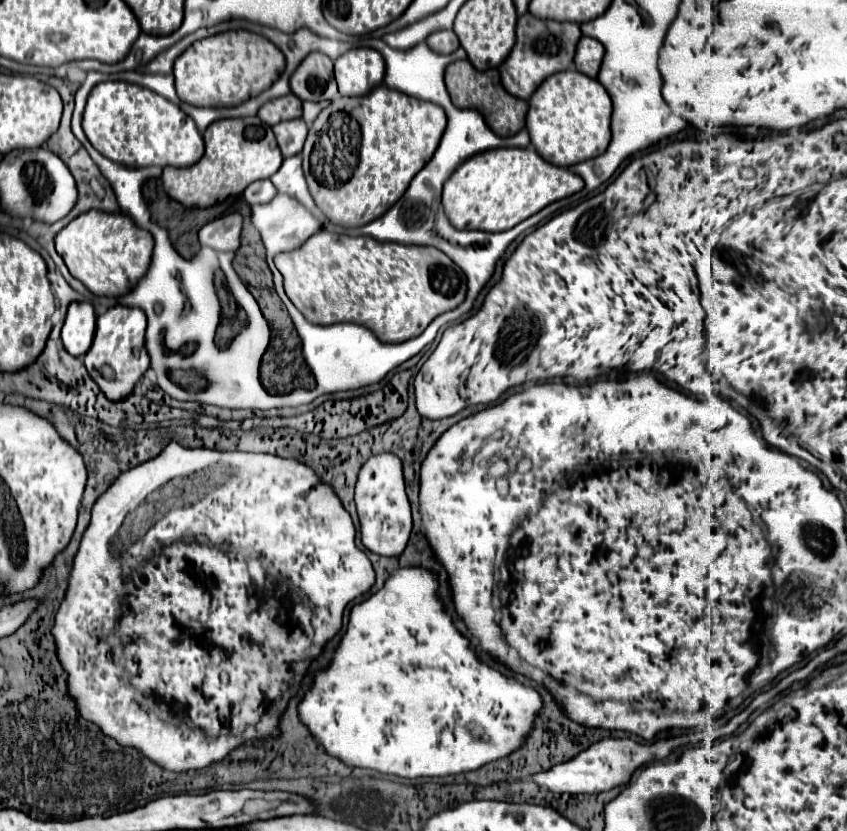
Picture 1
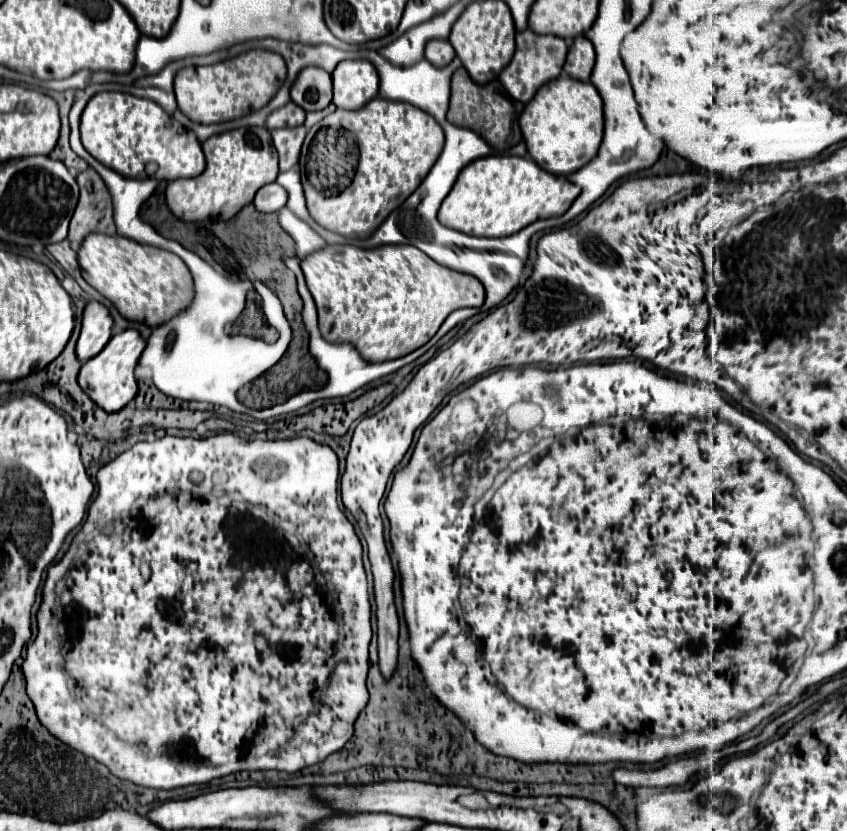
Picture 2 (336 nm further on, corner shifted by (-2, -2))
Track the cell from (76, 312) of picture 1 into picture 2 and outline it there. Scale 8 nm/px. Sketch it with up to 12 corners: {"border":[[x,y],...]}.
{"border":[[98,301],[84,309],[78,359],[86,363],[112,337],[112,317]]}

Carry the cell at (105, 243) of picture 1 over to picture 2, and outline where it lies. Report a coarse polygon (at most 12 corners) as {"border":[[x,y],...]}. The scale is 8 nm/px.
{"border":[[88,237],[84,279],[124,319],[186,311],[184,261],[126,237]]}

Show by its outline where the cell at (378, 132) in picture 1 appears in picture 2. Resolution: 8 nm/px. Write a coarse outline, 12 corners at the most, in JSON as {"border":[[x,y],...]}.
{"border":[[372,99],[304,141],[312,219],[366,239],[444,147],[426,111]]}

